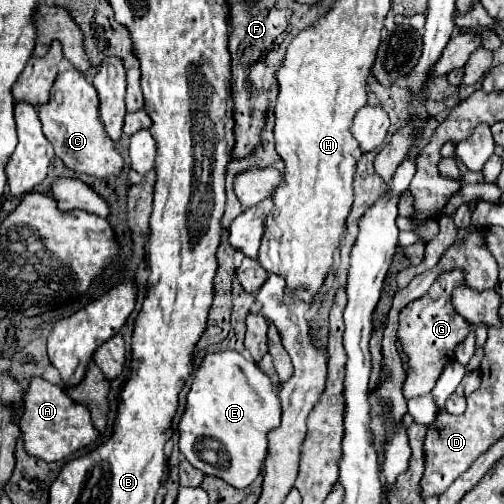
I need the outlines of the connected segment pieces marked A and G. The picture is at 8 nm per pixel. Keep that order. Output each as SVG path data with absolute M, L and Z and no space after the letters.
M33 377L29 389L23 393L21 403L25 405L25 409L17 423L23 433L25 451L33 457L39 457L49 463L59 461L69 457L77 449L93 443L99 435L83 405L71 403L71 399L67 399L67 393L63 391L61 385L53 385L41 377Z
M461 271L443 273L423 297L411 301L399 313L397 339L403 347L403 353L407 355L407 365L409 365L403 386L403 395L407 400L427 395L435 387L435 381L439 379L445 365L449 365L455 359L453 355L455 347L469 333L465 319L459 313L455 313L451 305L451 291L459 287L459 283L465 283Z

